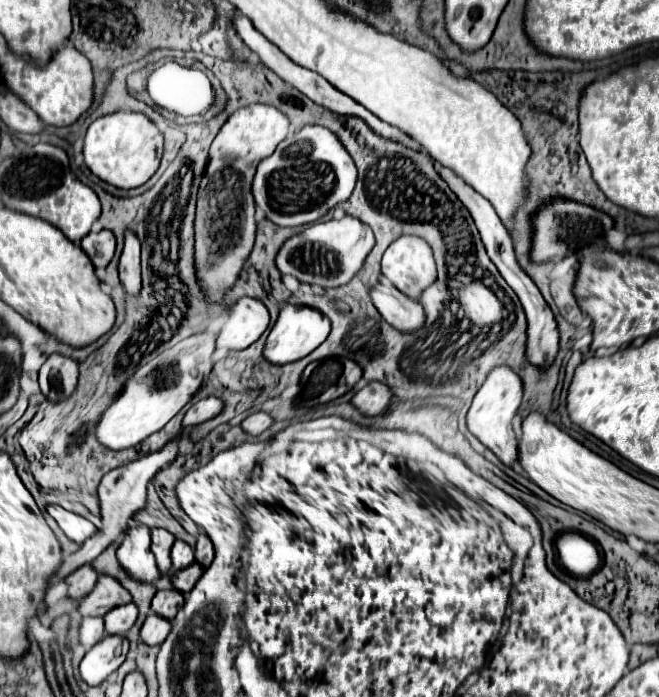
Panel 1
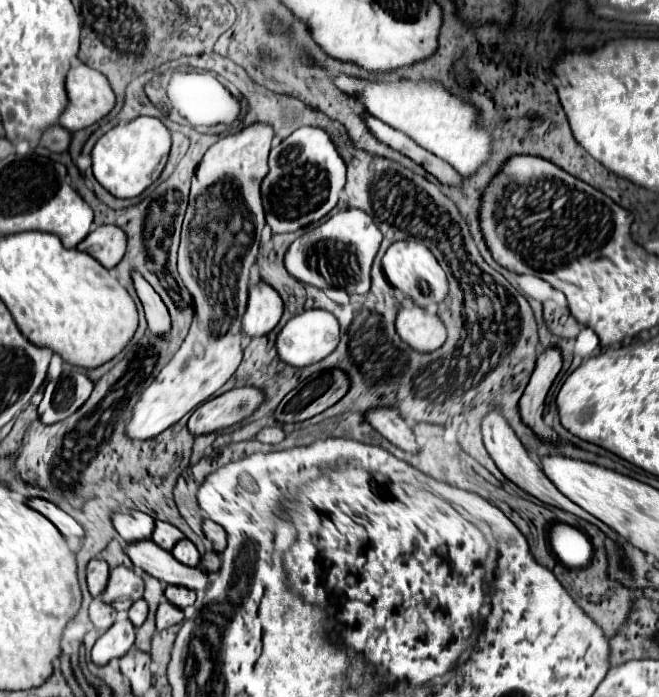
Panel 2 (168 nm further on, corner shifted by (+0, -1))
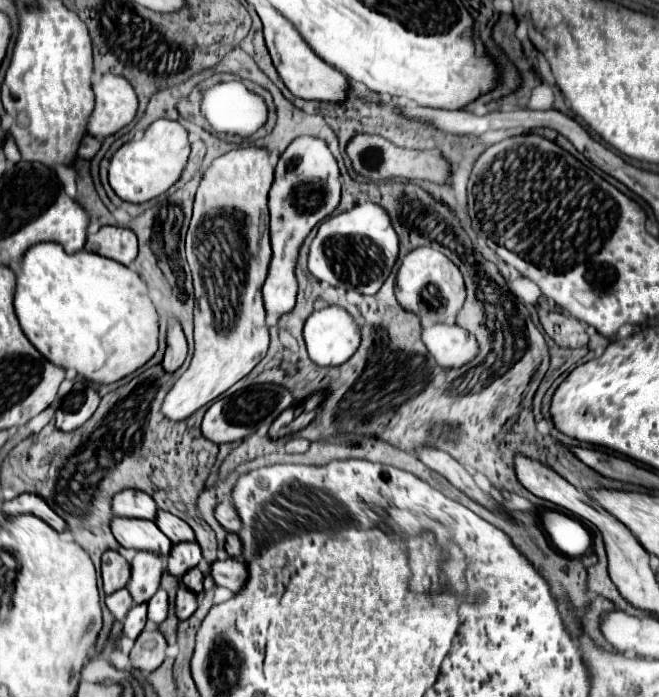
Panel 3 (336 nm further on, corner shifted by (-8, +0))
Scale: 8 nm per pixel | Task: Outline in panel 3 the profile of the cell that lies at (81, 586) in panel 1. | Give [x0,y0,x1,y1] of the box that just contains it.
[101,550,131,594]

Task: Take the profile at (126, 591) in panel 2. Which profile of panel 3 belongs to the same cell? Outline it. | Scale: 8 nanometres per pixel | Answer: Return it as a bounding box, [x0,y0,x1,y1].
[127,550,163,604]

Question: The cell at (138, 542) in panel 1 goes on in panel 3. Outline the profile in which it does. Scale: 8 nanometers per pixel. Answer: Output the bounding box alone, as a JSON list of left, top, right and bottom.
[113,488,157,520]

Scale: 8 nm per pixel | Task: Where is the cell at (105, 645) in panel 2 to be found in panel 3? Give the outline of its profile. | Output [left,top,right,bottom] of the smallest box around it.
[123,604,147,640]

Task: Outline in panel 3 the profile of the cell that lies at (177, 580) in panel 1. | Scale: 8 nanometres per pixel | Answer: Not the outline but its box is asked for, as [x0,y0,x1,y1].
[225,534,243,558]

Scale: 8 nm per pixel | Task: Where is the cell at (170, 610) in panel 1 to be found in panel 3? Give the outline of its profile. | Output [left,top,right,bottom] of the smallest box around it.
[183,568,203,592]

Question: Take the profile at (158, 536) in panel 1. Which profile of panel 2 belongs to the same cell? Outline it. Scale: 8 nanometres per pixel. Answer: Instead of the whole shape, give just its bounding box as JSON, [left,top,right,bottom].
[151,521,185,551]

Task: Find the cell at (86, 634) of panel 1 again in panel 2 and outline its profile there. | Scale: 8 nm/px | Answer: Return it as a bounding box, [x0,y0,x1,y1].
[89,597,117,635]

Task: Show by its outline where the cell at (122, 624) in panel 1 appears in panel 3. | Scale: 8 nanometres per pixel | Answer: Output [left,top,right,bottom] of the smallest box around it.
[147,588,169,624]

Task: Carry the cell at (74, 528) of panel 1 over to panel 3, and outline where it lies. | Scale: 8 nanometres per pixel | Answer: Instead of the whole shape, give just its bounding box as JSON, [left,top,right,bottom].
[3,494,65,532]

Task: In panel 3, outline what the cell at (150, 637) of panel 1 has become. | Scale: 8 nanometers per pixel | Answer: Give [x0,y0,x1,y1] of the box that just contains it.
[175,586,197,620]

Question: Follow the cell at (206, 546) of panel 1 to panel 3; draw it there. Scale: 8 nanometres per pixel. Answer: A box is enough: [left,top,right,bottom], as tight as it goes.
[215,502,241,532]

